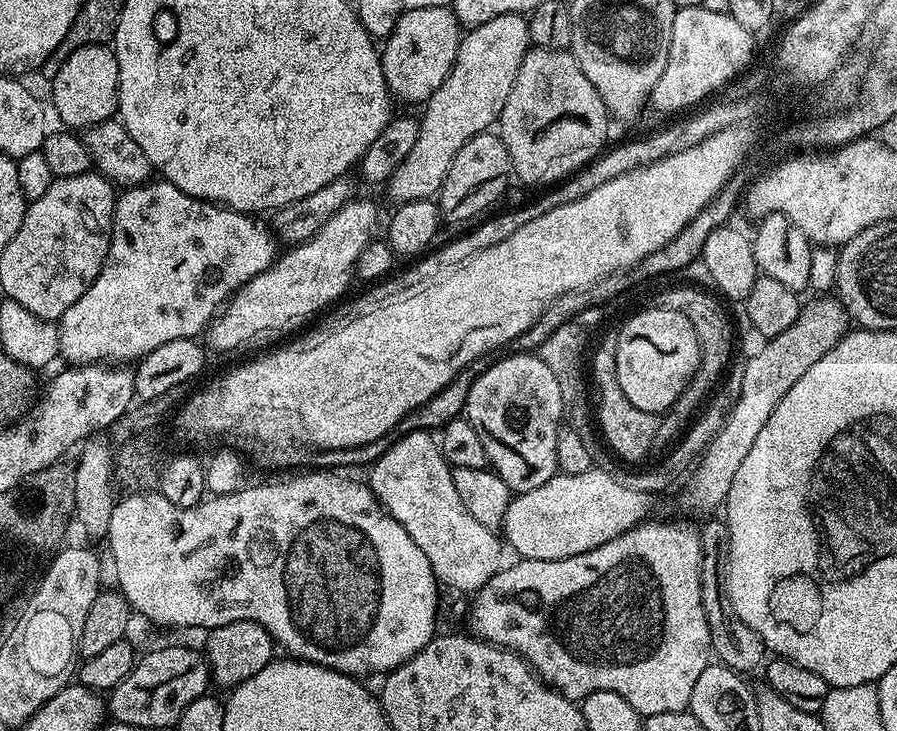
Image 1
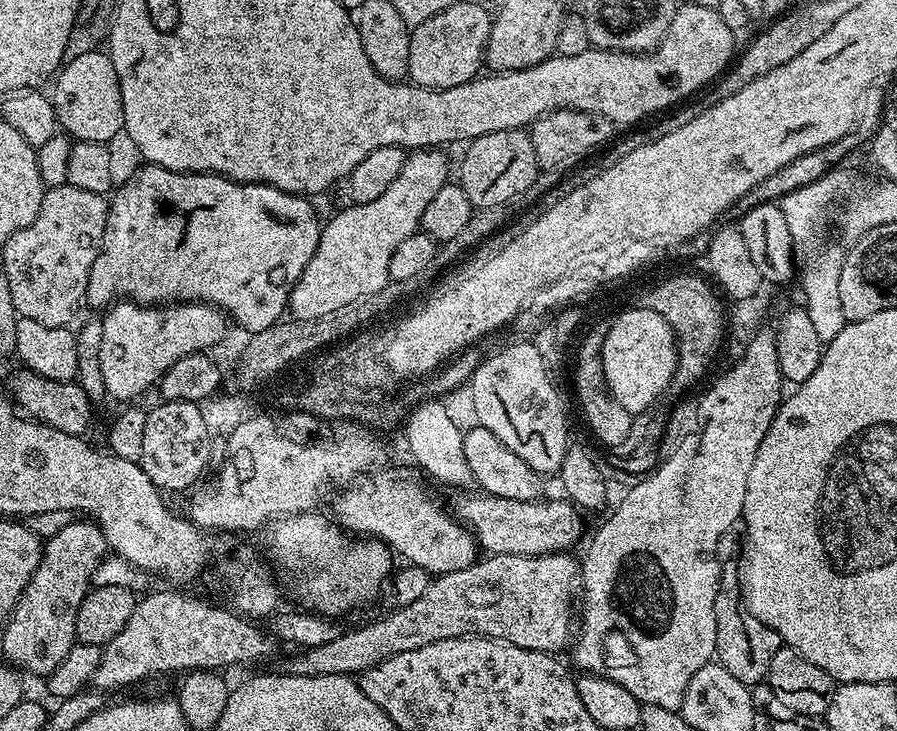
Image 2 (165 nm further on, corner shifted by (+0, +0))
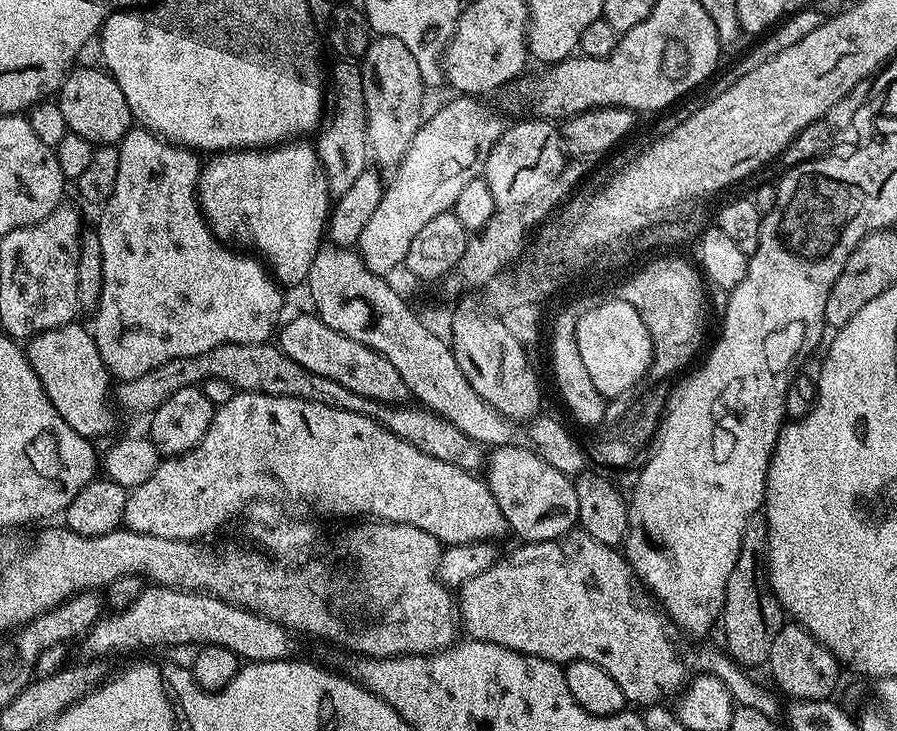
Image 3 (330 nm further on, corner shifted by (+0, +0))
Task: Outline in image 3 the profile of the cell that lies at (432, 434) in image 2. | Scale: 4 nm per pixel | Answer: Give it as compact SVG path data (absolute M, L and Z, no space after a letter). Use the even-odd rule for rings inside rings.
M315 314L296 316L286 324L279 329L278 347L291 360L298 362L298 366L322 374L322 378L334 378L334 382L342 382L346 390L354 390L354 394L369 396L383 404L403 404L409 399L410 393L406 382L402 382L402 374L398 374L382 354L338 334L338 330L330 330L330 326Z

